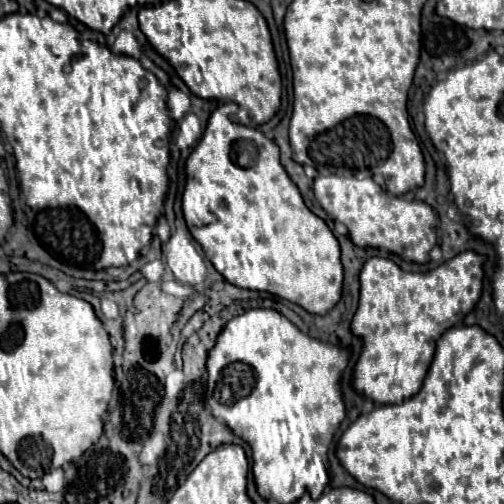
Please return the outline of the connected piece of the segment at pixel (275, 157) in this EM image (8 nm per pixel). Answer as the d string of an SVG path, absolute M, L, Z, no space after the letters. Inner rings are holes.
M227 105L219 106L211 113L201 141L185 161L185 179L181 207L187 229L203 247L205 257L231 285L273 293L313 315L325 315L337 305L343 283L339 243L325 221L305 207L299 189L279 163L279 147L271 139L253 127L233 123Z

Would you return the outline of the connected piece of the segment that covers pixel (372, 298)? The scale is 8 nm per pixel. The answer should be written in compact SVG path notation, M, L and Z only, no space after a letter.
M463 251L427 273L407 273L389 259L371 257L363 265L359 281L359 305L351 333L363 341L363 349L353 367L353 389L377 405L401 403L421 389L435 341L479 301L483 257Z

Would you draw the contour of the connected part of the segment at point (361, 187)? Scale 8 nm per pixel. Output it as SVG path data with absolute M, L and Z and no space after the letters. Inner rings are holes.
M319 175L313 181L313 193L325 213L349 229L349 237L357 247L387 249L401 255L401 259L415 263L425 263L429 259L429 251L437 241L437 215L427 203L403 201L399 197L393 197L383 191L371 177L355 179L339 175Z

